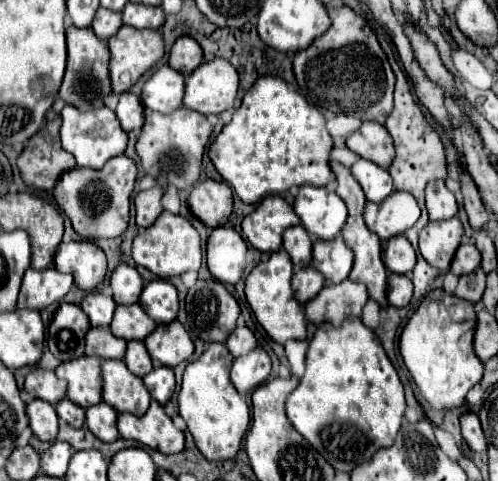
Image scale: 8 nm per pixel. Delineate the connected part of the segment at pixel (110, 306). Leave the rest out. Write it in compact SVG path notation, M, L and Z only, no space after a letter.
M91 291L81 301L81 309L87 313L91 325L95 325L95 327L97 325L107 327L113 319L115 307L117 307L117 303L113 301L113 297L107 293L101 293L101 291Z

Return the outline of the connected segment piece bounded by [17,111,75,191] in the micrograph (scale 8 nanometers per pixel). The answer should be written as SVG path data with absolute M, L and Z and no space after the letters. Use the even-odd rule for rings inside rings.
M49 111L45 127L29 139L27 147L19 155L17 167L27 187L51 191L59 175L75 167L75 157L63 151L59 143L59 127L61 115Z

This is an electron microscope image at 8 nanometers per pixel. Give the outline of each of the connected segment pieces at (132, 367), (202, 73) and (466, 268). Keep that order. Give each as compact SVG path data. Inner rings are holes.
M127 341L127 353L125 353L125 363L131 373L143 377L151 371L151 357L147 355L145 343L143 341Z
M205 61L191 75L187 75L183 105L203 115L219 115L233 109L237 87L237 71L229 61Z
M463 243L453 257L451 273L461 277L461 275L467 275L467 273L475 271L479 265L481 265L481 255L479 255L477 247L473 243Z

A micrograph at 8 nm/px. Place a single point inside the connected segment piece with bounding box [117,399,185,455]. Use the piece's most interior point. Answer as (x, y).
(155, 428)

